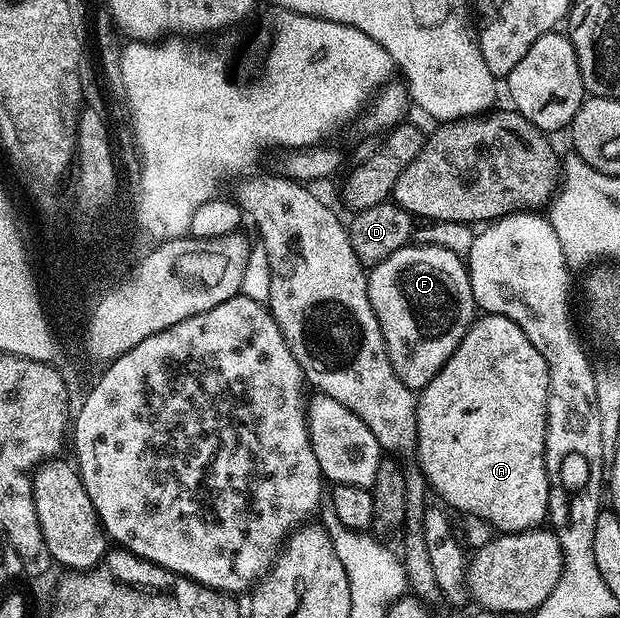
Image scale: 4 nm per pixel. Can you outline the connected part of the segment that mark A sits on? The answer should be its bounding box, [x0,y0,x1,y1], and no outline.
[417,313,550,534]

